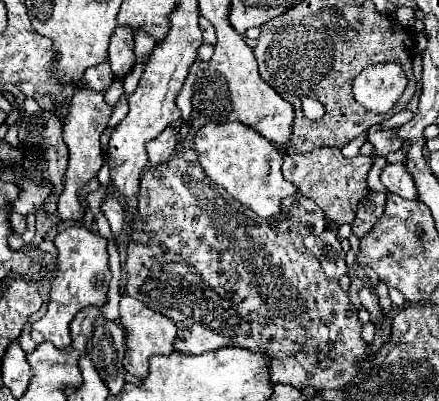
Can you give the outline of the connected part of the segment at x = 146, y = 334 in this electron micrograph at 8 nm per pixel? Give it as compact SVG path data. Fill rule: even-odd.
M121 295L121 327L129 333L127 335L127 373L135 375L137 379L145 379L147 371L149 371L149 357L157 355L157 353L171 353L173 351L173 341L177 337L177 327L171 319L167 319L165 315L145 307L141 301L129 297L129 295Z

